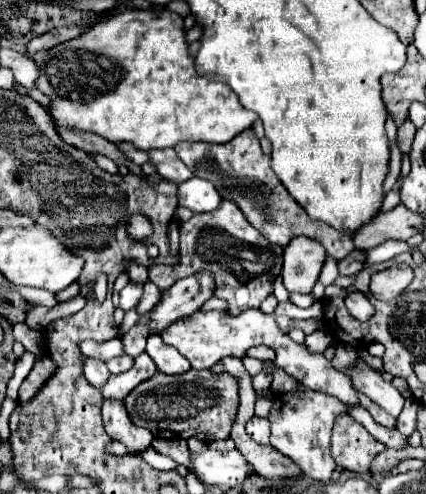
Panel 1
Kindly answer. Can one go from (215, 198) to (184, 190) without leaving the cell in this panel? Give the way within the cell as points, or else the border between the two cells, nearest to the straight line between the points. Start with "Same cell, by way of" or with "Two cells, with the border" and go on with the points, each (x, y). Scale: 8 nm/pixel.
Same cell, by way of (209, 200)

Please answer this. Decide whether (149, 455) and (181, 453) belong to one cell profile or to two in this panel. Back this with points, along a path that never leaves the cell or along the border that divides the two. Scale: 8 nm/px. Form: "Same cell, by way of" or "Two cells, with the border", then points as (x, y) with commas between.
Two cells, with the border (152, 446), (153, 449), (156, 449), (159, 453), (162, 453), (163, 455), (166, 455), (167, 457), (174, 459), (176, 462), (178, 462), (178, 465)

